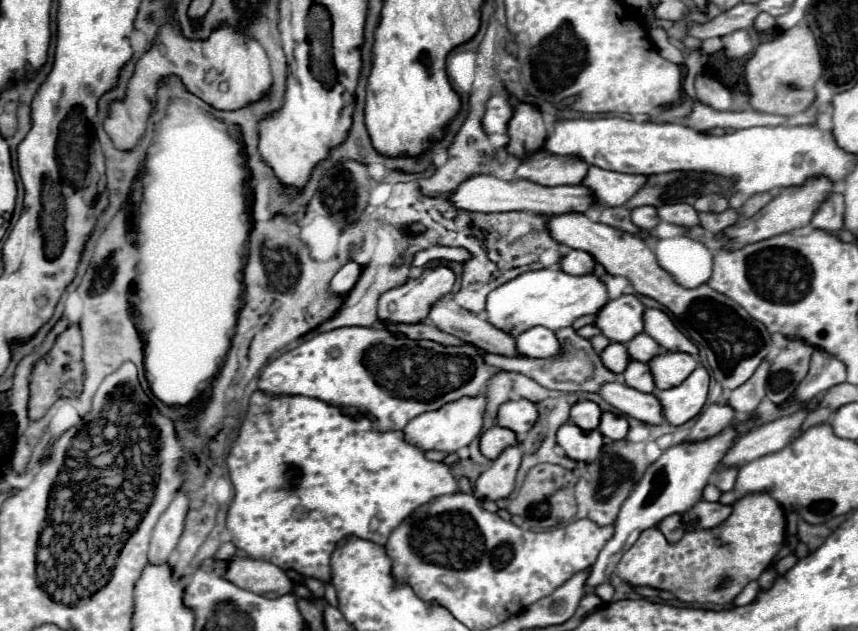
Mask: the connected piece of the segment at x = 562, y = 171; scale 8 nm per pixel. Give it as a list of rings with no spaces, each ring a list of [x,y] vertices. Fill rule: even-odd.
[[[533,153],[529,159],[519,163],[515,177],[543,187],[577,185],[581,183],[581,175],[585,175],[587,169],[589,167],[585,167],[585,163],[569,163],[569,159],[553,159],[553,155]]]

